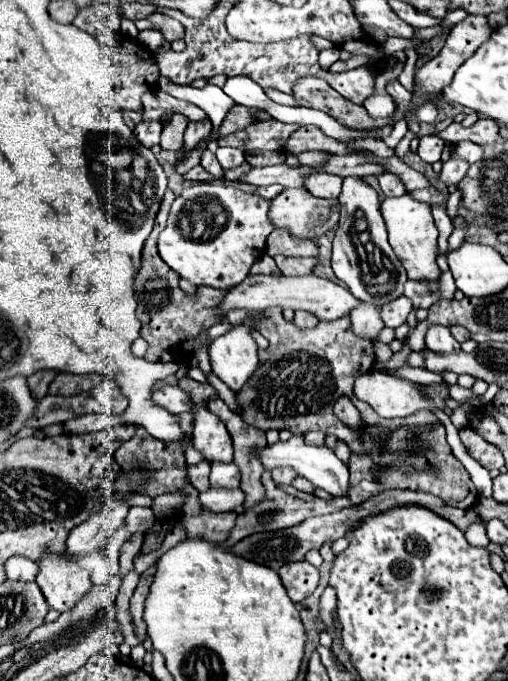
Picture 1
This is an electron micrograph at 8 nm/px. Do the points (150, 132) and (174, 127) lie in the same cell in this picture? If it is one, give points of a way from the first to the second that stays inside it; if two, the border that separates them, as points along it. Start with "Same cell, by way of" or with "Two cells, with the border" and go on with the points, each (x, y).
Two cells, with the border (160, 144), (160, 136), (163, 129), (163, 122)

